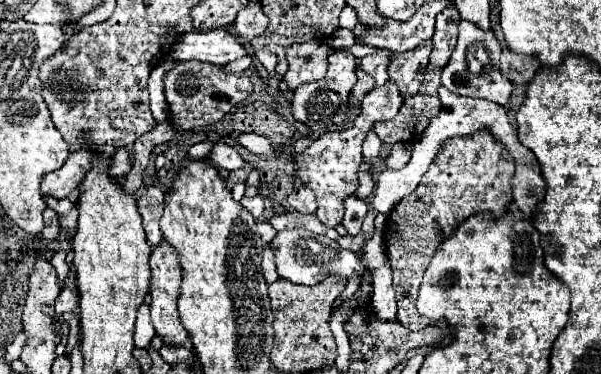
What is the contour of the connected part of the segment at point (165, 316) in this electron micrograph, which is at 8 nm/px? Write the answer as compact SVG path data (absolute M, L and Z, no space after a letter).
M161 241L151 253L151 321L157 331L157 335L163 339L165 345L177 345L177 347L189 347L189 337L185 327L179 321L179 311L177 311L177 299L179 299L179 287L181 287L181 275L179 275L179 263L177 263L177 253L171 249L167 241Z

